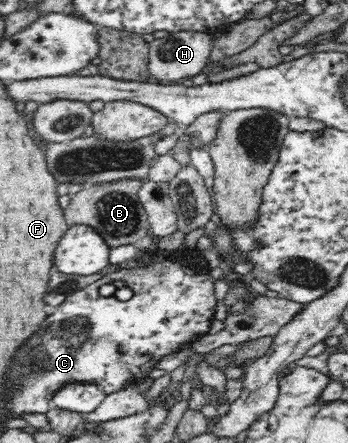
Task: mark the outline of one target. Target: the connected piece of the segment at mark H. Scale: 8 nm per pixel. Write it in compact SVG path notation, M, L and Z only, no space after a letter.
M180 31L167 37L156 38L149 42L150 52L147 69L152 78L160 82L180 82L182 78L193 77L206 70L206 60L213 48L209 33L196 31Z

